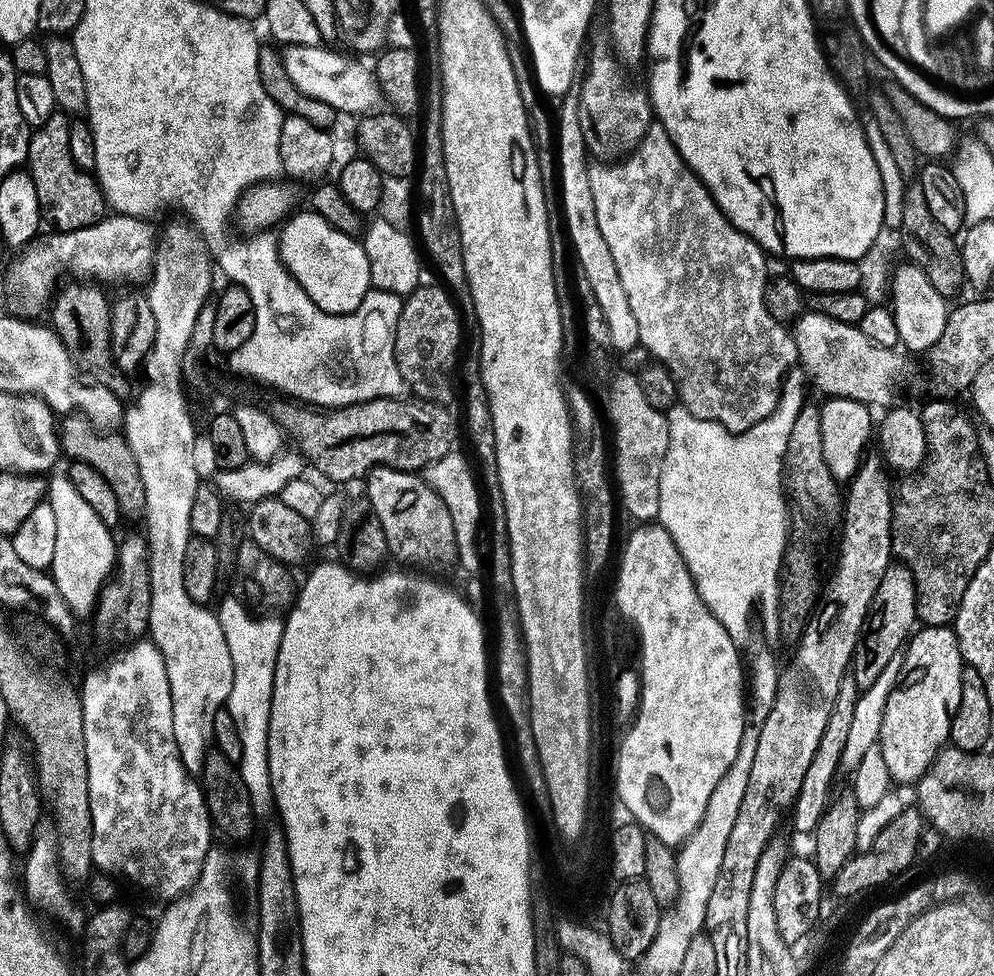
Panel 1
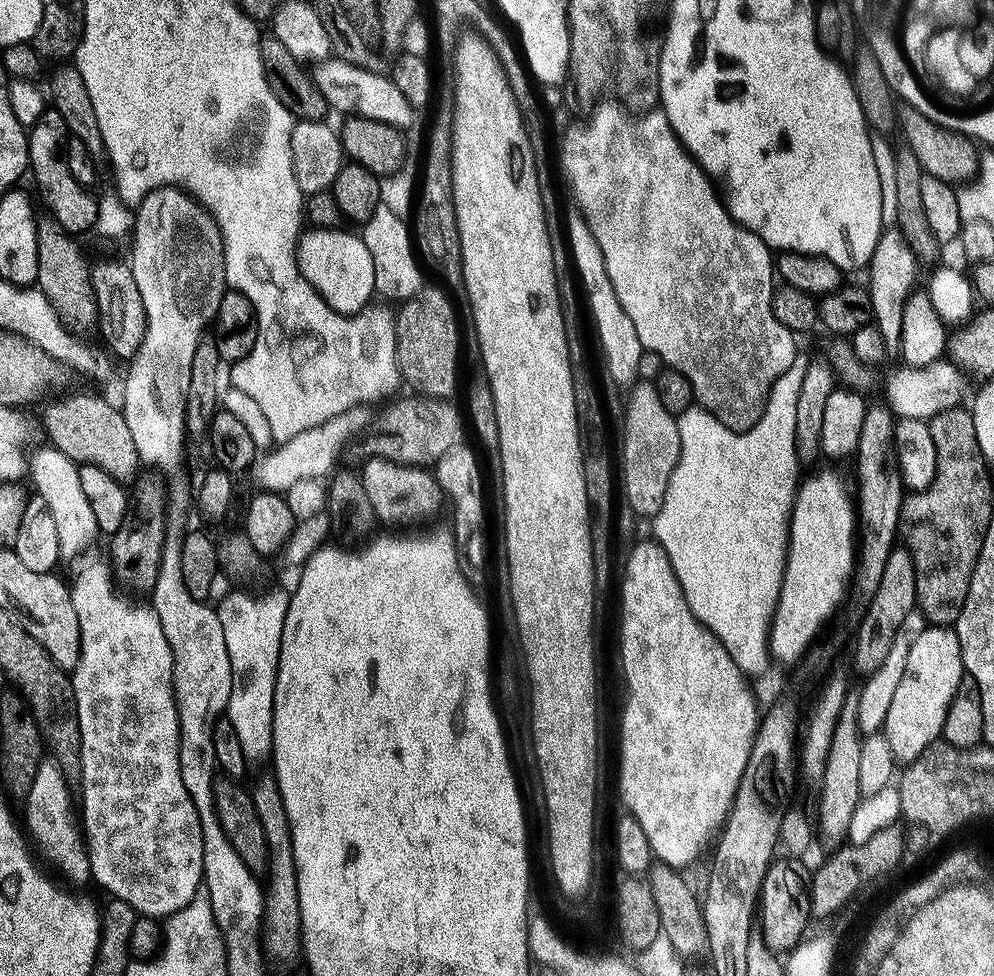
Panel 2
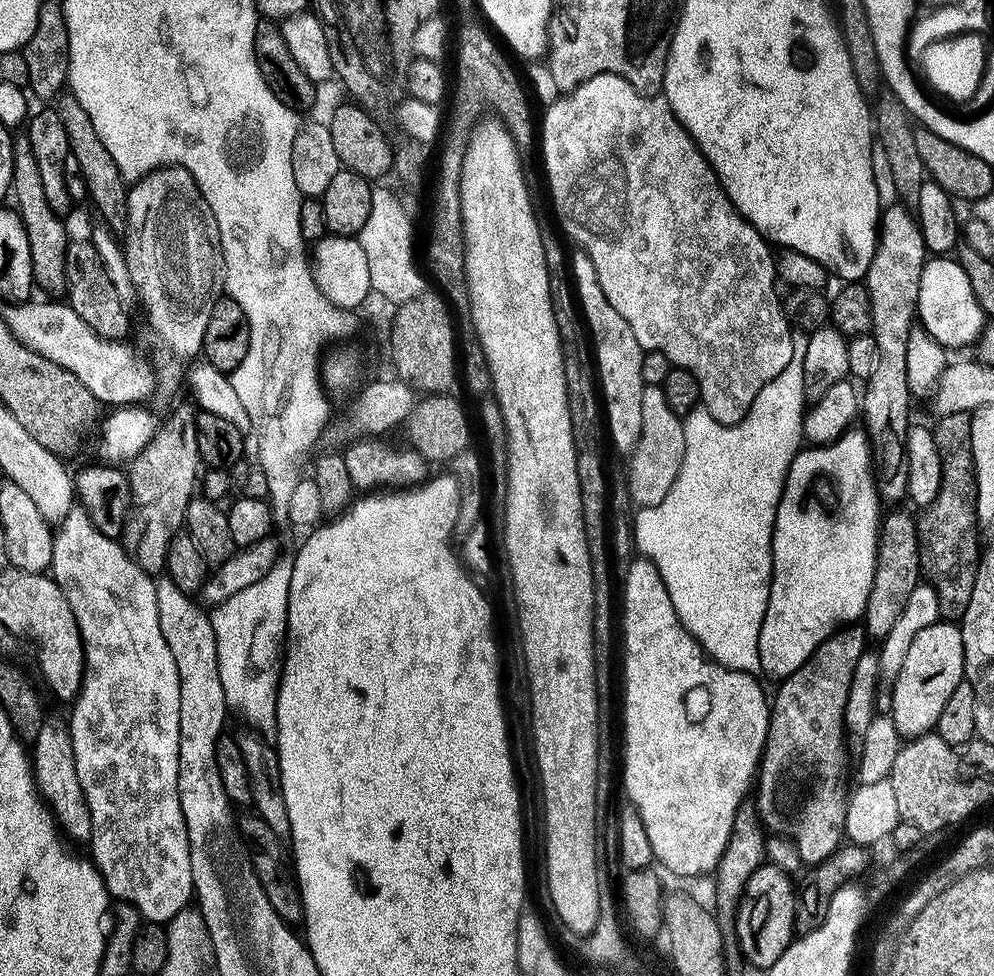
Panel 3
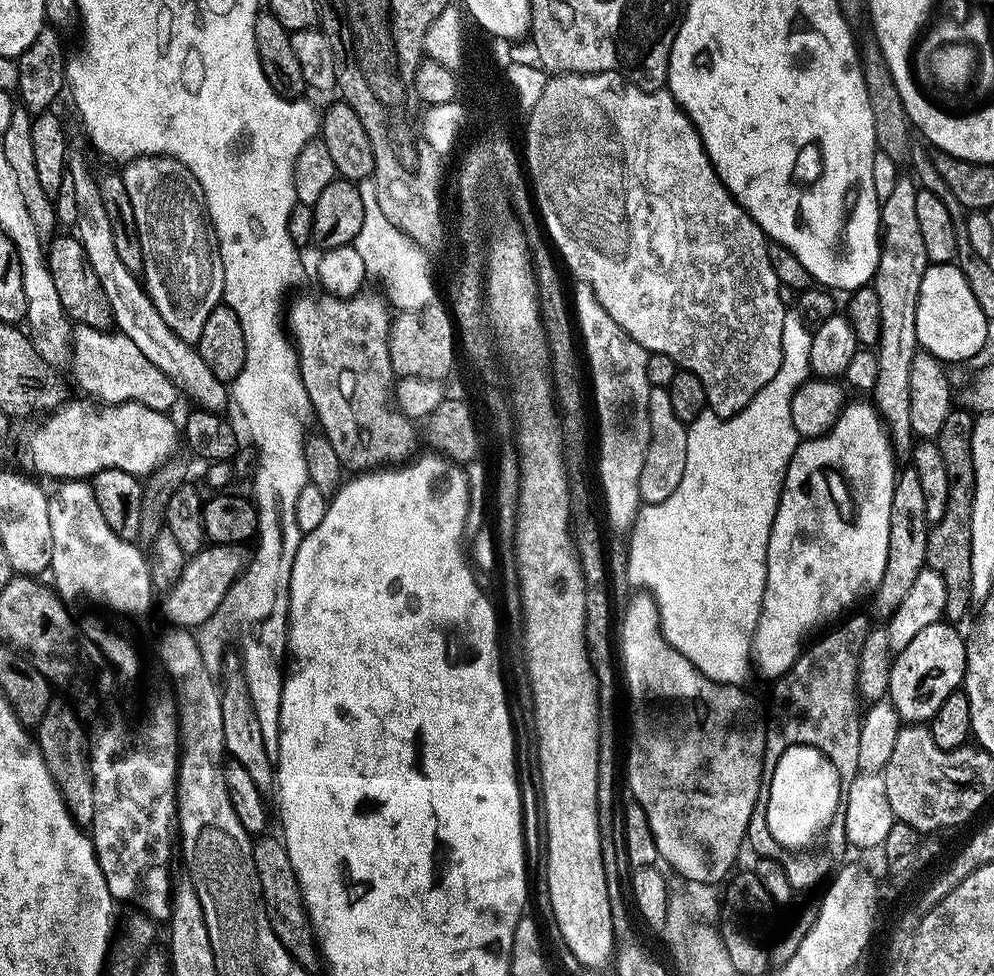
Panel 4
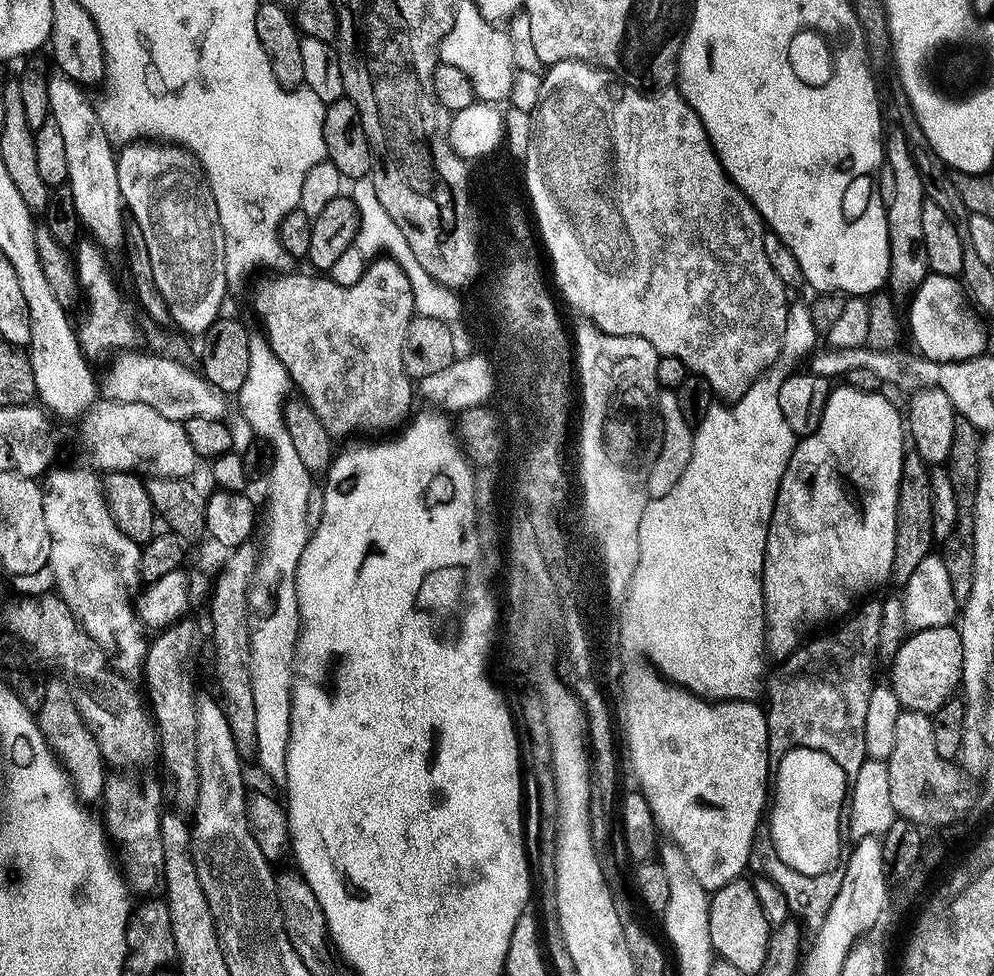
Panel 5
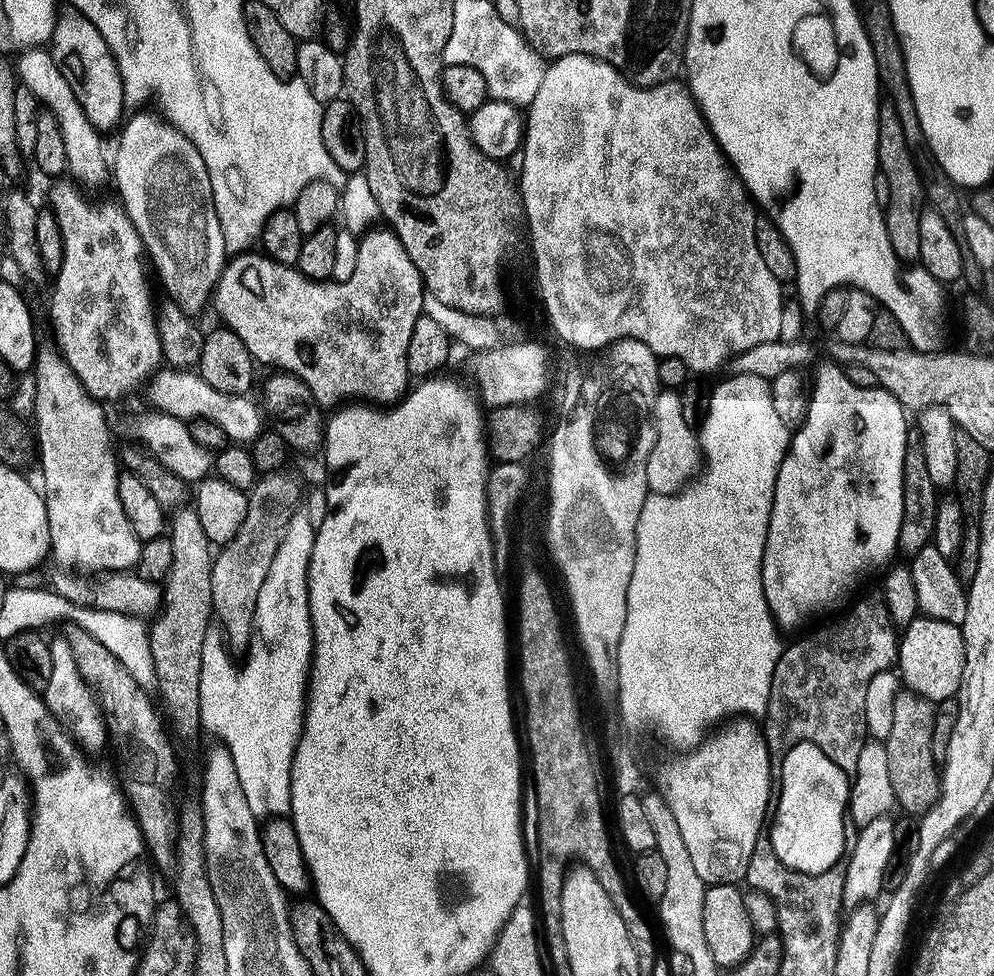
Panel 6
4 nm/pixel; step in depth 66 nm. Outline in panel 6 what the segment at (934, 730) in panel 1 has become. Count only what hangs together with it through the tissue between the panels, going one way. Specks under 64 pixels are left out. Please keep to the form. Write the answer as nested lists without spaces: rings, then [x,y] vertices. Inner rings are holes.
[[[918,615],[899,637],[898,675],[907,691],[922,698],[933,702],[953,699],[959,693],[964,677],[964,634],[961,625]]]

